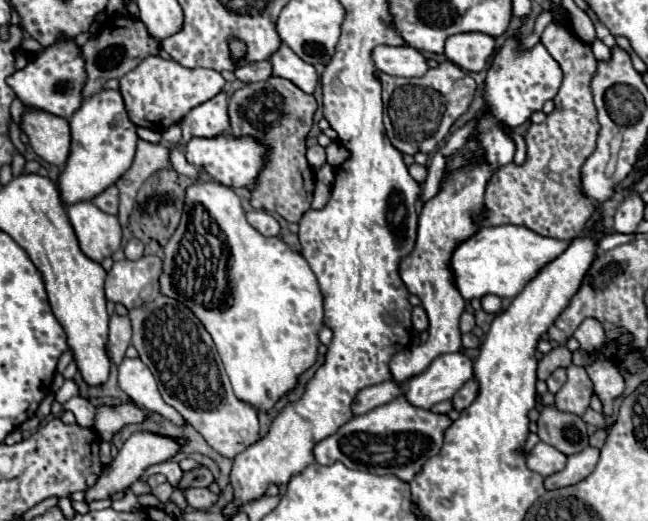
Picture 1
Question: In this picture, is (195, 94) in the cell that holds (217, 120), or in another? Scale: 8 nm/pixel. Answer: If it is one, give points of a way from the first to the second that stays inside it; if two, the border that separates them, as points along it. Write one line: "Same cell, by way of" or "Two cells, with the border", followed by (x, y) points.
Two cells, with the border (180, 123), (190, 111), (193, 111), (193, 108), (204, 104), (207, 100), (212, 100), (223, 91)

